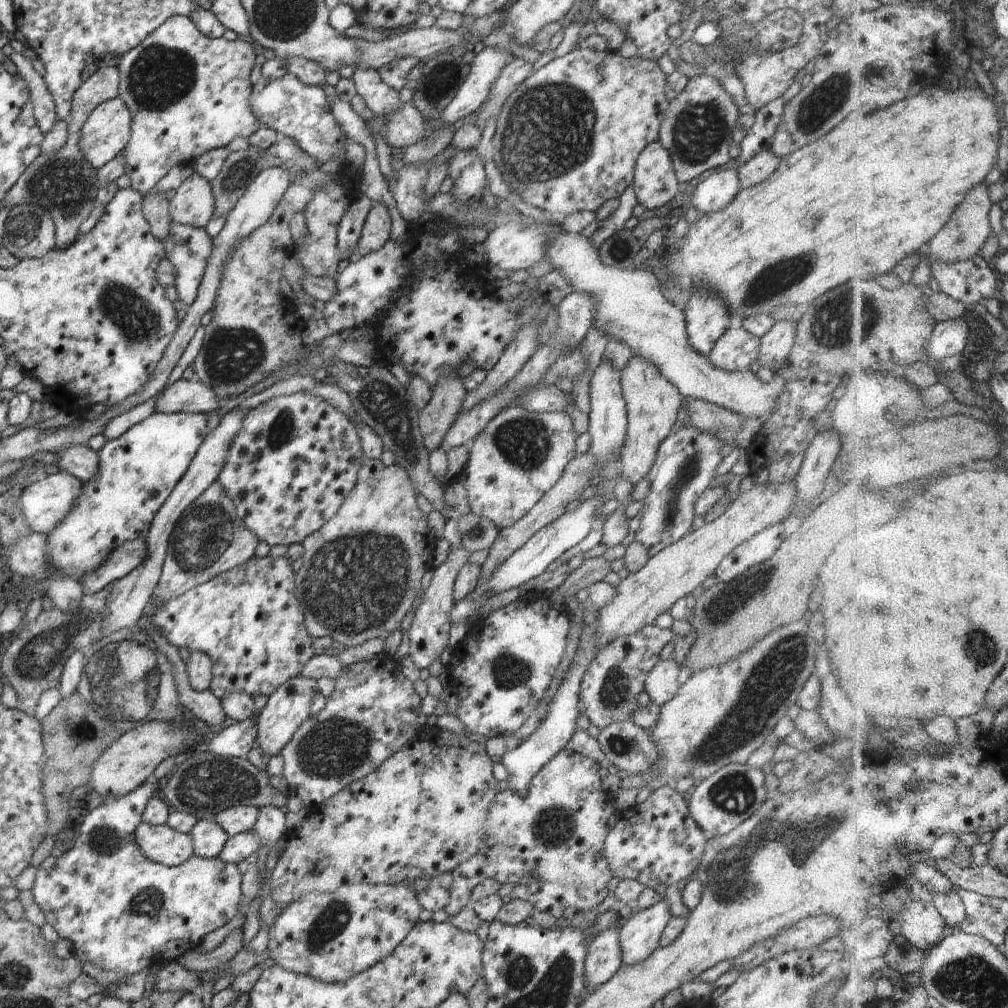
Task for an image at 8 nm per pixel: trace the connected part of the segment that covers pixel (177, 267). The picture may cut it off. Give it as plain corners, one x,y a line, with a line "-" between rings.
172,221
165,243
165,255
175,273
175,286
185,308
195,301
208,257
212,252
212,238
203,228

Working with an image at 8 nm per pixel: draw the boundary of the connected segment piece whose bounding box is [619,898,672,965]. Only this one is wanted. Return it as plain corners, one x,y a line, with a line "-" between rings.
664,898
657,905
638,911
619,932
622,965
646,960
659,947
659,938
671,914

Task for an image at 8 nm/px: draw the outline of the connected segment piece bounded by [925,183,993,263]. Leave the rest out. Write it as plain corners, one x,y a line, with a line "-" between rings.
985,183
978,185
966,200
957,208
953,220
945,226
937,237
934,237
926,246
926,254
933,263
957,263
973,259
978,252
986,246
990,234
992,234
992,224
990,224
990,210
992,210
992,200
988,194
988,186

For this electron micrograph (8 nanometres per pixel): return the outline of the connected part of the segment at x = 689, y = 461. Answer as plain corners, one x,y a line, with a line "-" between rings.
694,426
669,434
659,446
649,470
652,485
639,514
640,528
635,532
635,540
646,547
650,557
690,532
695,517
694,501
711,486
723,459
720,455
722,446
712,433
702,432

